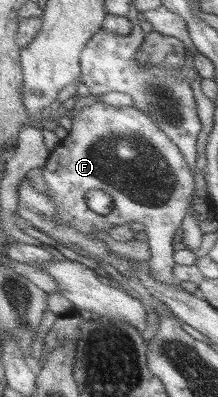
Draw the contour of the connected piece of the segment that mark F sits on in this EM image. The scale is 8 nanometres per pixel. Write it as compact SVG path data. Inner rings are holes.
M96 101L95 104L76 111L71 117L69 134L60 139L57 147L50 153L42 177L48 185L49 200L57 208L57 220L70 225L76 231L98 237L97 231L109 231L116 225L129 225L143 228L147 234L147 245L151 257L147 263L152 267L153 280L173 288L179 287L179 281L173 276L175 267L174 250L178 246L180 225L187 213L187 207L194 194L194 177L189 164L185 162L179 148L168 139L159 128L143 115L134 105L115 108ZM91 189L99 189L109 193L113 200L113 209L107 215L97 215L89 211L85 203L85 195Z

